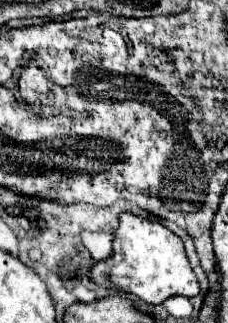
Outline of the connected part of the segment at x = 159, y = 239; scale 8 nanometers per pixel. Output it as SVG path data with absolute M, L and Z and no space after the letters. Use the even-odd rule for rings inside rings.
M129 212L119 216L119 228L113 236L113 256L91 268L91 280L105 288L111 288L112 285L123 292L131 292L147 304L161 304L169 296L177 294L191 298L201 292L197 276L185 254L183 240L161 222Z

